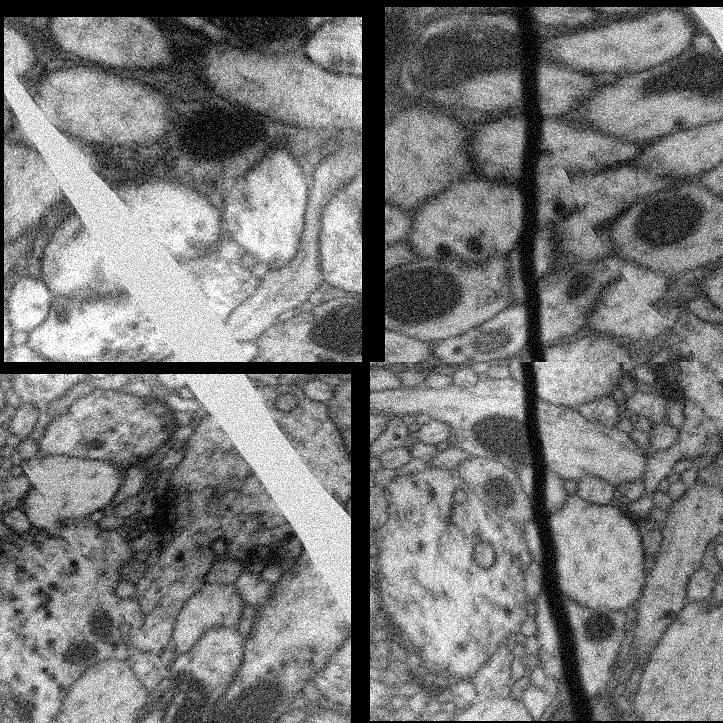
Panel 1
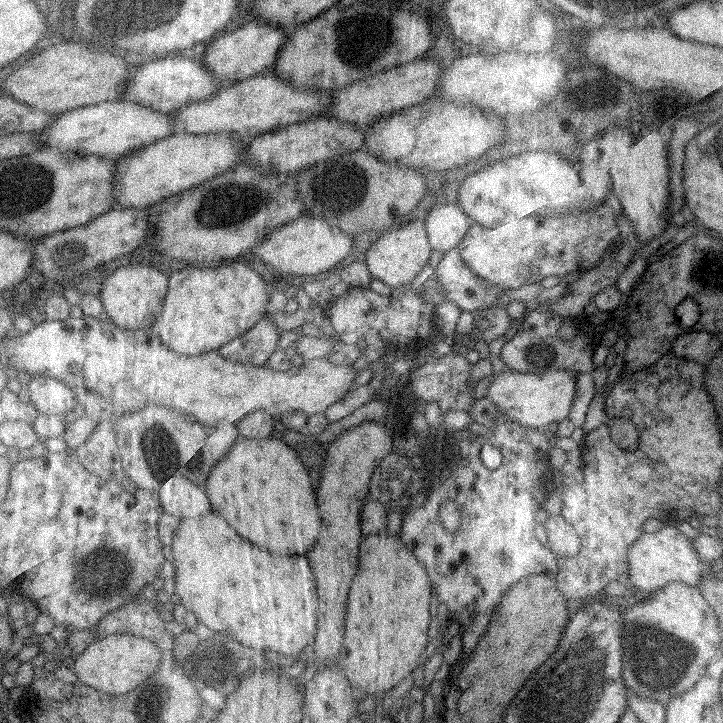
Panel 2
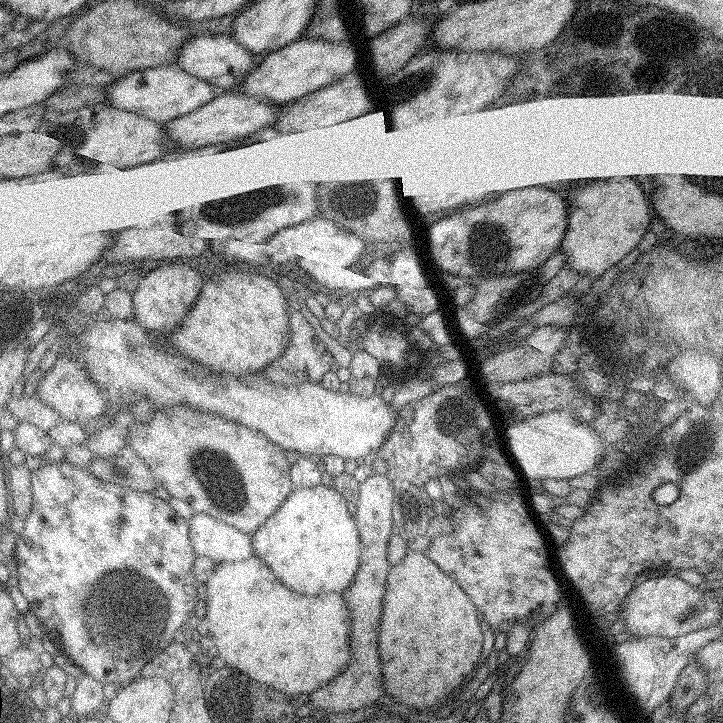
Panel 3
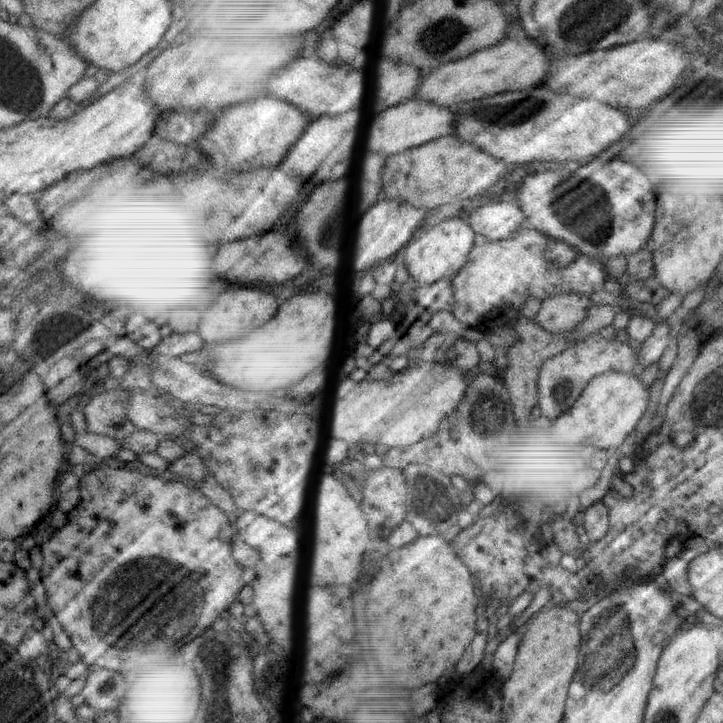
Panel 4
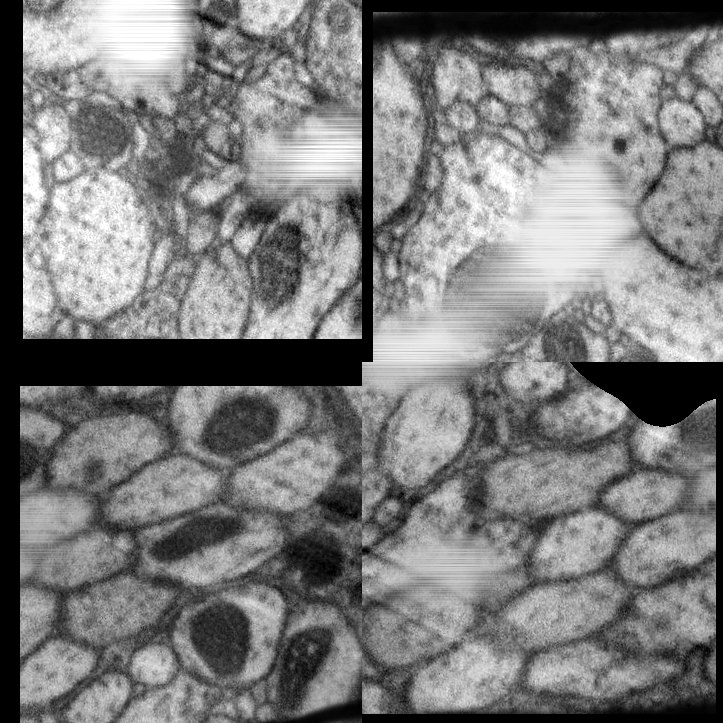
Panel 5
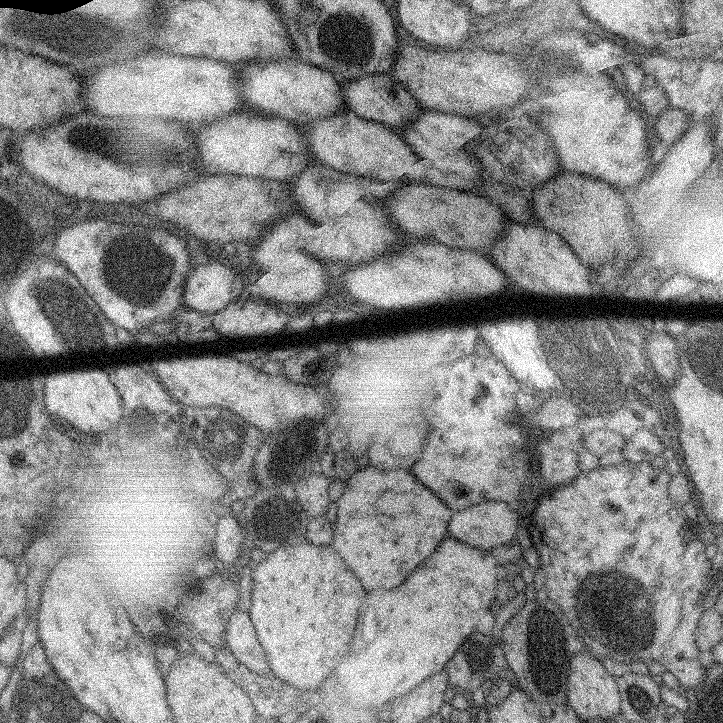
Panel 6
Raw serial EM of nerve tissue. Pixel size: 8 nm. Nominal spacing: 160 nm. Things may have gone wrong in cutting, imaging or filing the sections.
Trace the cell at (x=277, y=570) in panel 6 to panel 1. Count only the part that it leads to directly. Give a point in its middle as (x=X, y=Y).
(x=701, y=674)

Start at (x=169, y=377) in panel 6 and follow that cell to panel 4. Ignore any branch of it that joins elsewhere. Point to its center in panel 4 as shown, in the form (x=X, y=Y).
(x=395, y=412)

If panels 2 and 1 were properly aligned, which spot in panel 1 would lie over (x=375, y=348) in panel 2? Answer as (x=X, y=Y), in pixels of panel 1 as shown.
(x=705, y=426)

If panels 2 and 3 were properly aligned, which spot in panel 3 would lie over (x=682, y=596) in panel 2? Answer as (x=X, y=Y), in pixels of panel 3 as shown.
(x=644, y=638)

